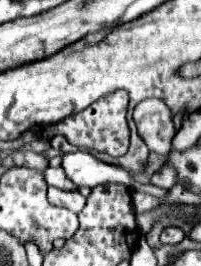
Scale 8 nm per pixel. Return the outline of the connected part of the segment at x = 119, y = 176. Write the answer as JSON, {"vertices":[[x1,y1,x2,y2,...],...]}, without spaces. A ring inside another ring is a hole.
{"vertices":[[86,150,64,154,62,168,66,170,68,178,74,180,78,186,94,188,98,184,110,184,110,182,126,184,126,188,134,186,134,178,130,176,128,170,114,164,106,164]]}

